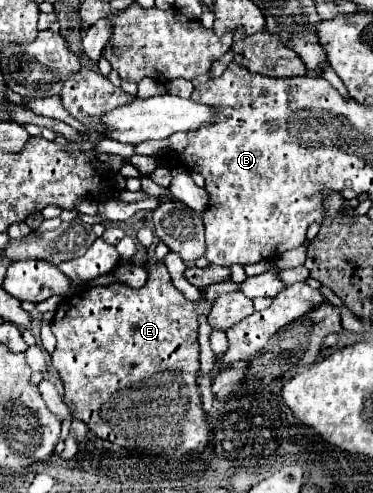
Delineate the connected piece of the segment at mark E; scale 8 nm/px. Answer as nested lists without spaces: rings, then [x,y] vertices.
[[[151,262],[143,268],[149,276],[141,288],[131,288],[123,282],[91,286],[83,292],[71,294],[73,298],[69,296],[59,304],[51,322],[51,330],[57,338],[51,364],[63,380],[65,402],[71,408],[73,418],[85,422],[95,436],[129,450],[179,458],[181,454],[201,452],[209,438],[207,418],[201,408],[195,380],[199,372],[199,316],[211,312],[213,300],[187,300],[173,286],[163,262]]]

